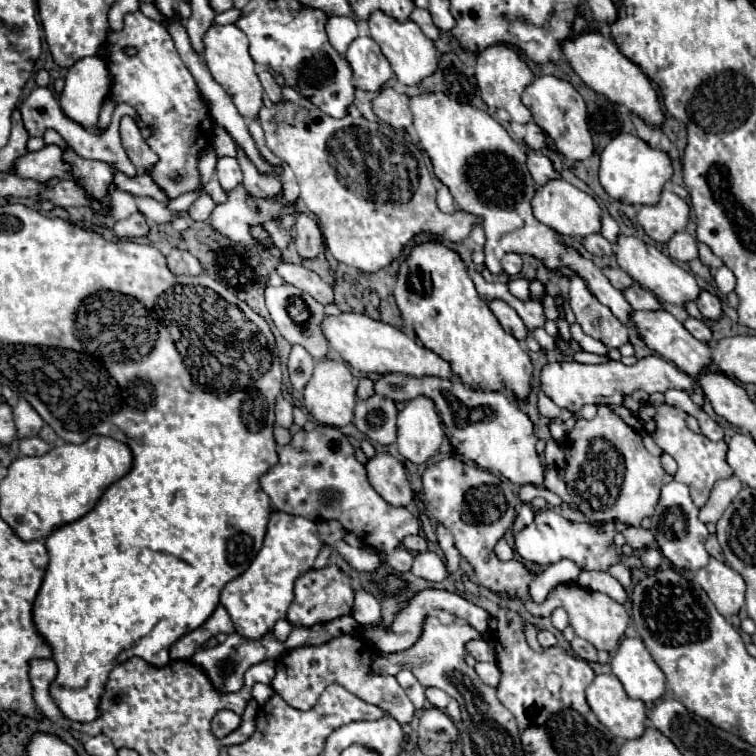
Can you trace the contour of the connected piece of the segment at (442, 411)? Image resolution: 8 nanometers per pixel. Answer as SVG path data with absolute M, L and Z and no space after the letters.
M385 373L375 381L375 393L385 395L391 401L407 403L417 395L425 395L435 403L435 409L445 425L449 441L453 449L465 457L475 461L479 467L507 477L517 485L543 485L545 479L545 460L548 465L561 467L564 461L563 449L552 439L545 447L545 459L535 449L537 437L533 433L533 423L519 409L517 403L511 403L501 391L477 391L465 387L463 383L453 383L449 379L439 377L413 377L413 375L397 375Z

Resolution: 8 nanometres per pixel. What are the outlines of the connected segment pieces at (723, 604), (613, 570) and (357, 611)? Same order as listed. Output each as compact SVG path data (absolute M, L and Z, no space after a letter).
M709 559L709 565L695 573L695 581L711 597L717 611L729 619L745 605L745 581L727 563Z
M615 563L613 567L609 567L609 573L611 573L623 587L627 587L627 585L631 583L631 573L629 573L629 569L627 569L625 565L621 565L621 563Z
M365 589L355 591L355 603L353 603L353 617L357 623L365 627L379 627L381 625L381 607L379 601Z

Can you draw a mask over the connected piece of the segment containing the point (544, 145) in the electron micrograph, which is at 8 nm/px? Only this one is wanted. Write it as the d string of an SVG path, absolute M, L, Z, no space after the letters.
M531 121L531 123L525 125L525 129L527 129L527 133L525 133L525 141L527 141L527 145L529 145L531 149L535 149L535 151L551 149L551 151L557 153L557 149L553 147L553 141L549 139L549 135L545 135L545 133L541 131L541 127L537 127L537 123Z

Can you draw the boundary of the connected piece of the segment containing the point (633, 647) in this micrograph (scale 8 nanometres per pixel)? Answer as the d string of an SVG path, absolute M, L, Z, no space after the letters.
M623 637L611 659L611 669L631 699L655 703L665 693L665 673L657 667L641 639Z

